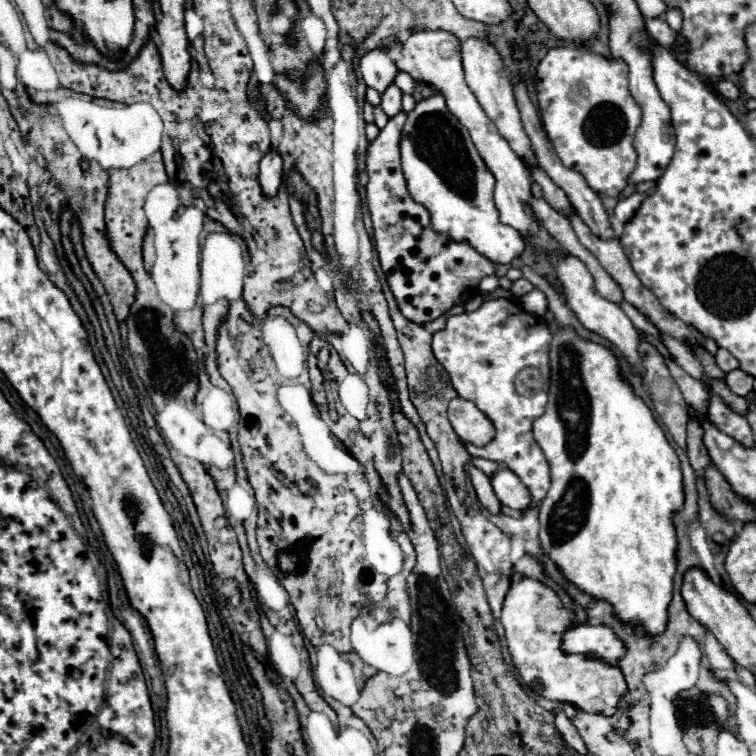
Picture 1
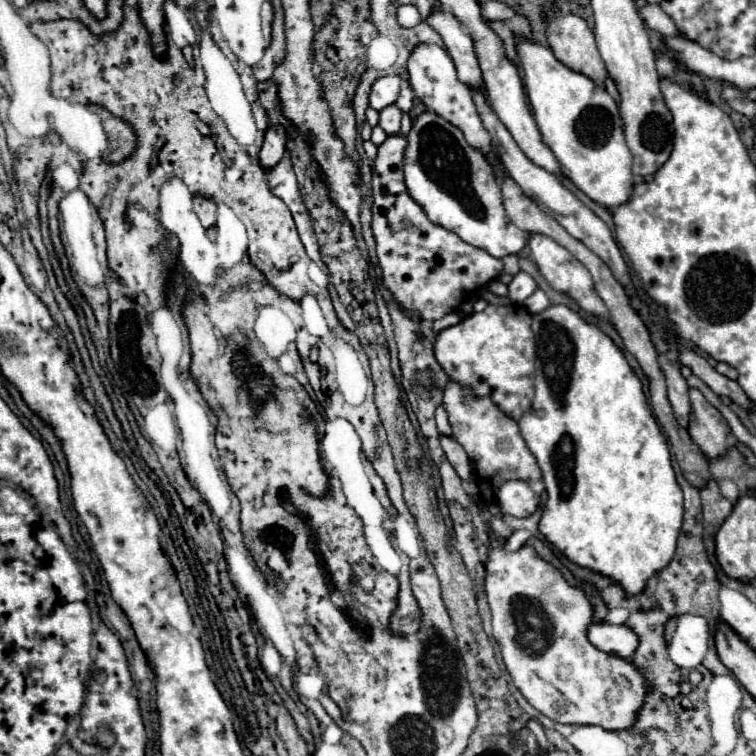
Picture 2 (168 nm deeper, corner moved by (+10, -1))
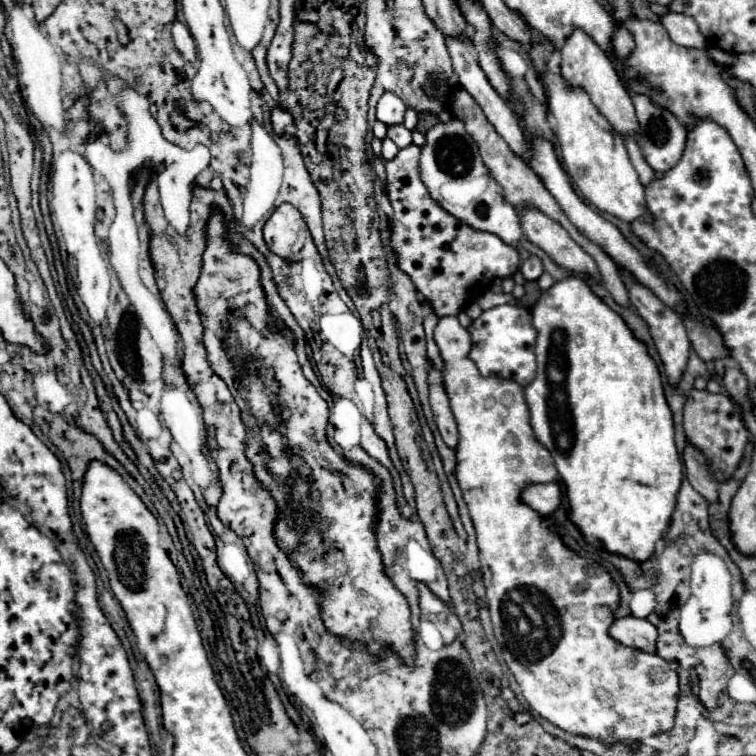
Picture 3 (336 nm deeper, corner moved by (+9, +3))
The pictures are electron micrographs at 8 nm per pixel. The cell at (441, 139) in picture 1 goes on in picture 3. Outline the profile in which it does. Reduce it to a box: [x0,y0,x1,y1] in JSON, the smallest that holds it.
[419,119,523,245]

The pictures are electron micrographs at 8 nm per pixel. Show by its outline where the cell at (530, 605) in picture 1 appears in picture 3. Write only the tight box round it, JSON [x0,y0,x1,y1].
[435,317,679,745]

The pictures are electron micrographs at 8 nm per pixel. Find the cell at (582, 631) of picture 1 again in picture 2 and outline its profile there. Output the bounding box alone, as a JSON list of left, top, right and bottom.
[588,623,638,659]

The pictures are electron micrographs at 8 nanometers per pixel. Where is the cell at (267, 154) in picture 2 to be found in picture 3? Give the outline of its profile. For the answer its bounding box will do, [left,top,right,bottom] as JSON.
[271,107,293,137]

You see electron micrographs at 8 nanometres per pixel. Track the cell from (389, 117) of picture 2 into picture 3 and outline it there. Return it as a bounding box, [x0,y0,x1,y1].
[387,125,411,149]

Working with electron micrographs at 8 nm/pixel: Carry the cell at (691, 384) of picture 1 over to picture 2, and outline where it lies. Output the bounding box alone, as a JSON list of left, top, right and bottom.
[688,389,732,459]

